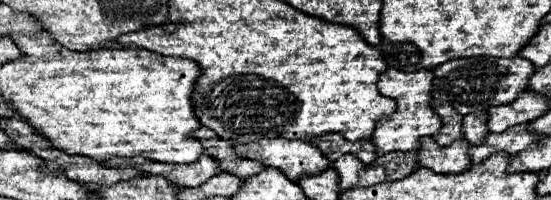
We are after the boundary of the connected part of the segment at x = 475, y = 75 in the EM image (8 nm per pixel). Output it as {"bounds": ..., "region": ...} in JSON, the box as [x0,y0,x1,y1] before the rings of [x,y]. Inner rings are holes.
{"bounds":[432,56,534,116],"region":[[[522,56],[514,58],[470,58],[470,60],[450,60],[442,68],[434,68],[432,98],[448,102],[458,114],[466,116],[470,112],[484,112],[492,106],[510,104],[518,94],[526,90],[530,76],[534,74],[534,64]]]}

